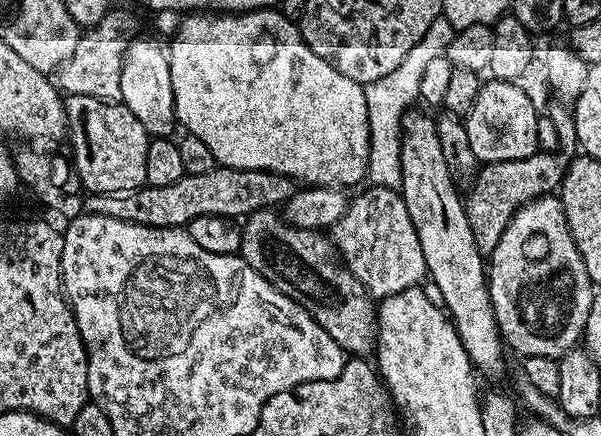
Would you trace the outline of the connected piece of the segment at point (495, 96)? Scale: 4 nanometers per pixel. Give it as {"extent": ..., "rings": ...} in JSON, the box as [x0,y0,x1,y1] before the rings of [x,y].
{"extent":[464,80,538,164],"rings":[[[495,80],[485,81],[481,85],[478,100],[474,100],[474,108],[470,108],[464,123],[470,149],[482,164],[531,159],[532,153],[537,153],[538,111],[531,96],[522,87],[515,82]]]}

